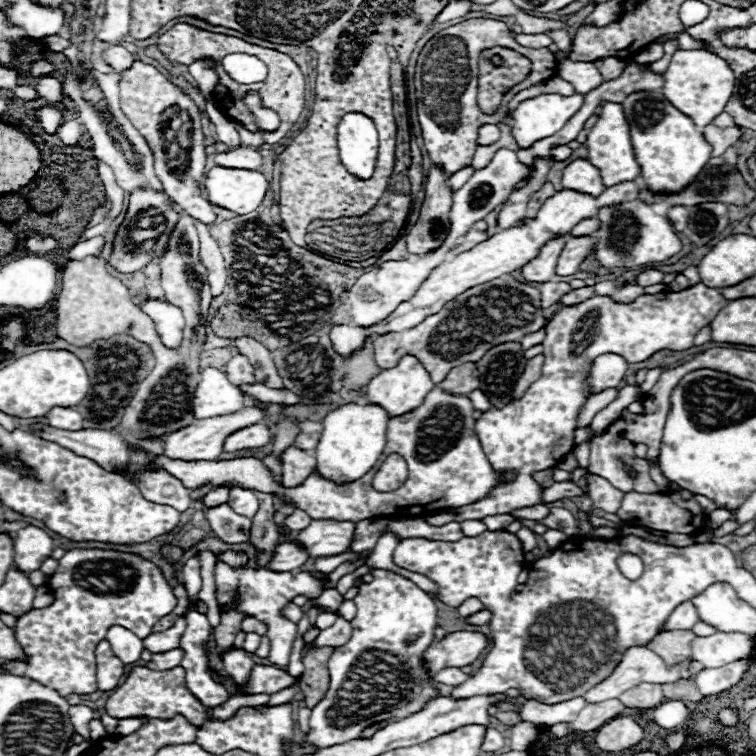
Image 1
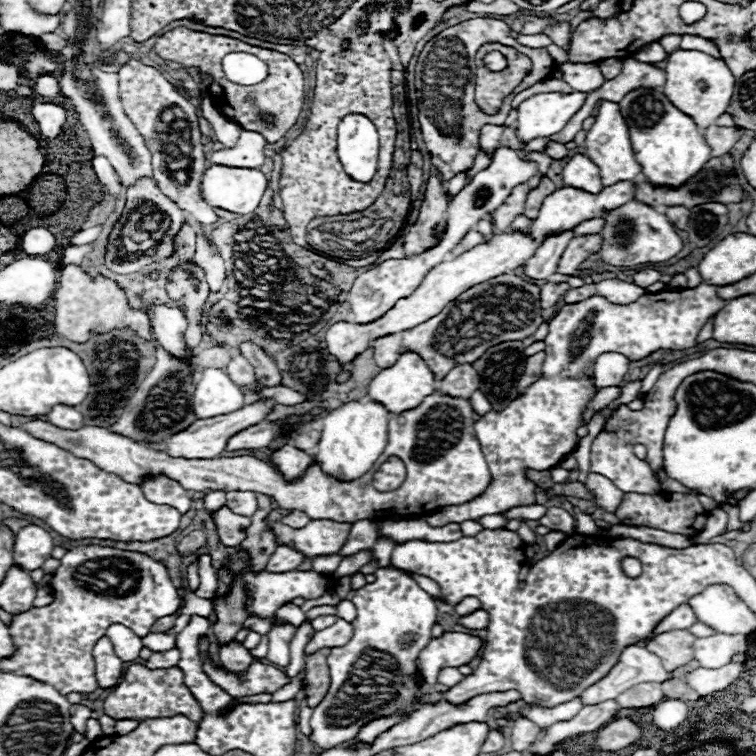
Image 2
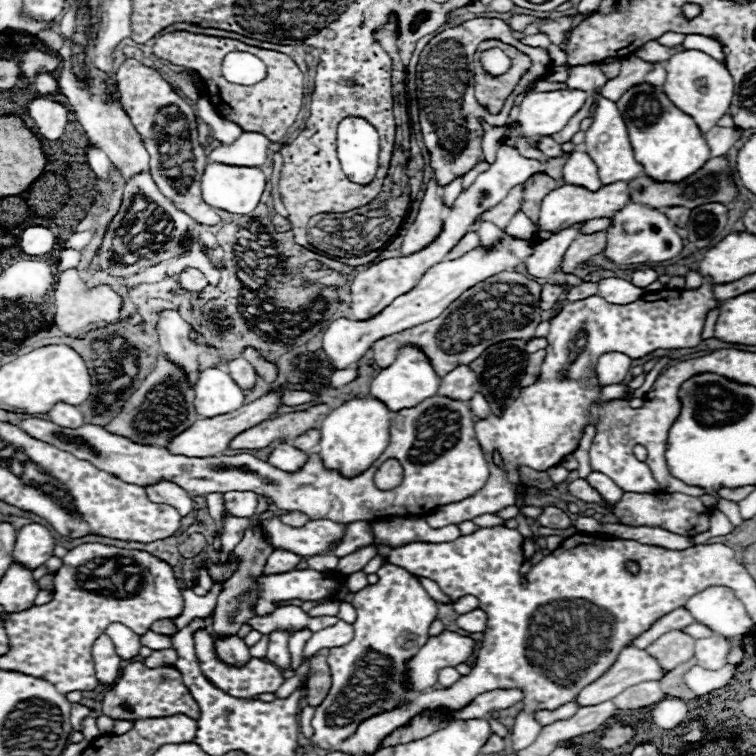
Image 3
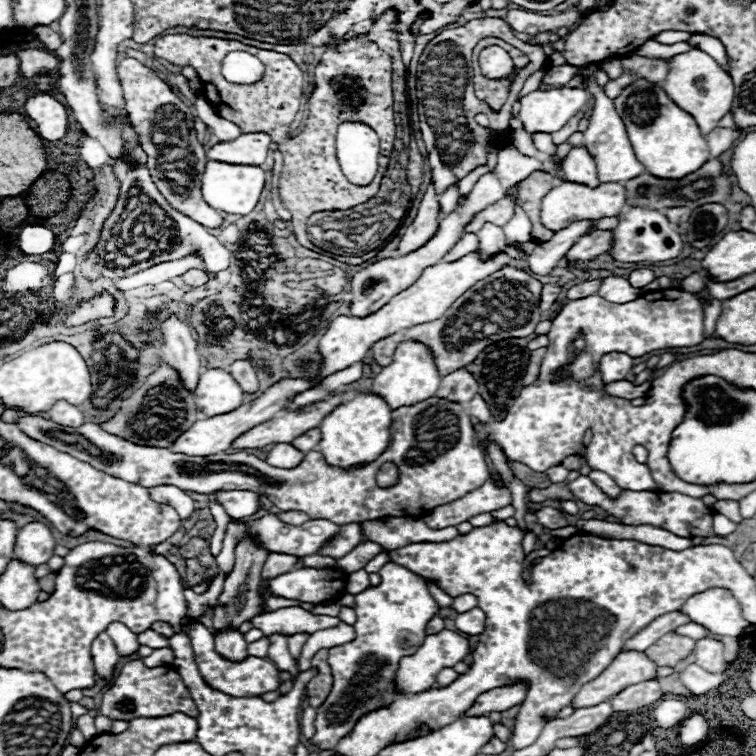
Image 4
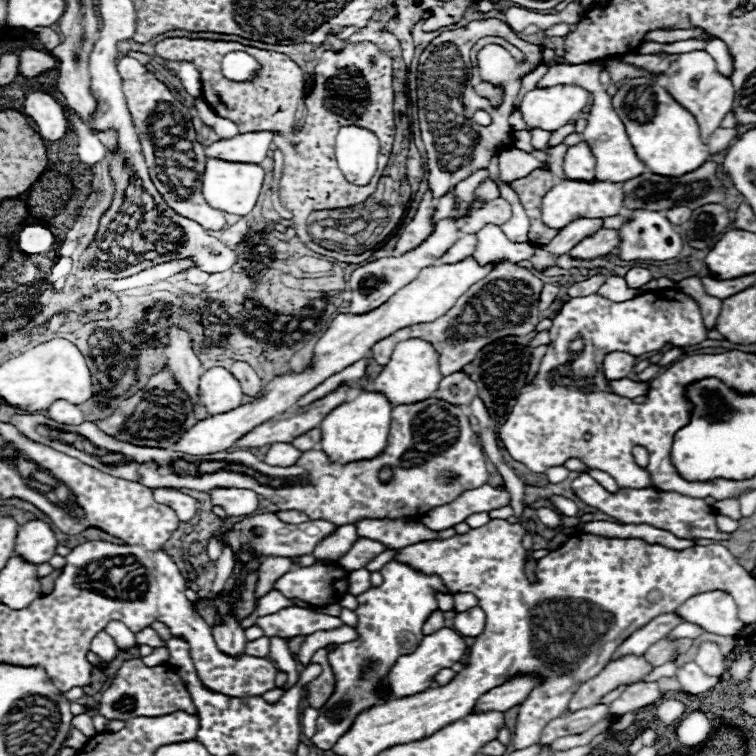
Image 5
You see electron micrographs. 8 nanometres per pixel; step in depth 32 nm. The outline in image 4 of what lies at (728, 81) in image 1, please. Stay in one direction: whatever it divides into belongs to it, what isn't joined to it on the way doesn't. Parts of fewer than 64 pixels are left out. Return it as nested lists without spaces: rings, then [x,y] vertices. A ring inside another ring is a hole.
[[[690,50],[684,54],[676,54],[668,64],[668,76],[662,84],[666,94],[698,122],[702,136],[710,134],[724,114],[730,112],[734,100],[734,84],[728,74],[724,74],[714,58],[710,58],[702,50]]]

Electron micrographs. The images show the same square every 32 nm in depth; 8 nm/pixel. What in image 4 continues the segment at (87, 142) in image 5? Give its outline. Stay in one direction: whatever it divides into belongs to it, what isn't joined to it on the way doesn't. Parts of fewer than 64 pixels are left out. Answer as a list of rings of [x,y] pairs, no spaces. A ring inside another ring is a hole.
[[[80,128],[80,134],[82,134],[82,144],[80,144],[80,158],[90,166],[90,168],[100,168],[104,162],[108,162],[108,154],[106,150],[98,144],[98,140],[90,138],[82,128]]]

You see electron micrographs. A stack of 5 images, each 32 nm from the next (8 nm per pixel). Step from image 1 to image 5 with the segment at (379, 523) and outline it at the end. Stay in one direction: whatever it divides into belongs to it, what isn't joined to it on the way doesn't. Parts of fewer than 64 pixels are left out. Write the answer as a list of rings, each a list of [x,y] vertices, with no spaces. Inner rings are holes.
[[[348,524],[348,526],[340,526],[336,528],[330,536],[326,536],[312,552],[312,556],[316,558],[328,558],[328,560],[338,560],[342,558],[350,546],[358,540],[360,536],[356,534],[356,526]]]

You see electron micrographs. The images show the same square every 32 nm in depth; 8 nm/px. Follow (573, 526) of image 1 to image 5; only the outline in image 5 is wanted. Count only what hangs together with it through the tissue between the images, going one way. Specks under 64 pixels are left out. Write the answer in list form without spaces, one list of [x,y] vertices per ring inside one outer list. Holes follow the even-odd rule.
[[[538,508],[538,510],[536,510],[536,516],[538,516],[546,526],[552,526],[552,528],[558,526],[558,524],[560,524],[560,518],[562,518],[562,516],[560,516],[556,510],[552,510],[552,508]]]

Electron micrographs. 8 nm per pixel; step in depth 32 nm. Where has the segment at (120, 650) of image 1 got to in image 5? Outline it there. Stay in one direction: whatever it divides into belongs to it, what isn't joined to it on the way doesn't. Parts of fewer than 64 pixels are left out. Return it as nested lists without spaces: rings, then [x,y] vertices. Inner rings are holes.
[[[110,620],[110,622],[106,624],[106,628],[104,628],[104,630],[114,638],[116,646],[118,646],[120,650],[126,650],[126,648],[130,648],[130,646],[134,646],[134,644],[136,644],[134,632],[130,632],[130,630],[128,630],[128,626],[126,626],[126,624],[122,624],[122,622],[118,622],[118,620]]]

